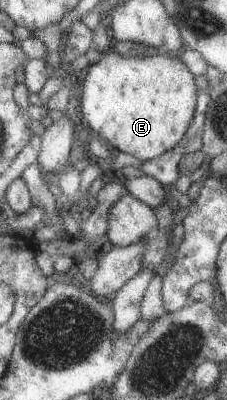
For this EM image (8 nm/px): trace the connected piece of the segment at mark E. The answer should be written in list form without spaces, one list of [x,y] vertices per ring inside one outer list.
[[[109,49],[103,53],[103,58],[97,64],[85,70],[82,79],[80,121],[88,124],[105,143],[143,163],[165,154],[167,150],[179,144],[194,118],[197,88],[193,74],[178,56],[163,56],[157,53],[149,57],[129,57],[115,54]]]

